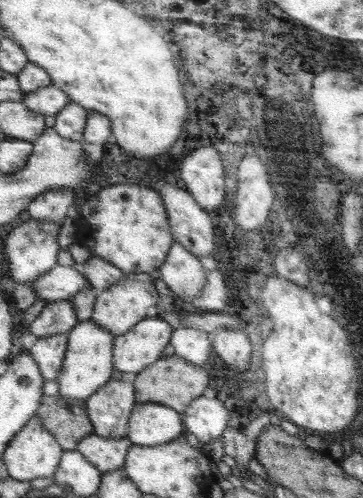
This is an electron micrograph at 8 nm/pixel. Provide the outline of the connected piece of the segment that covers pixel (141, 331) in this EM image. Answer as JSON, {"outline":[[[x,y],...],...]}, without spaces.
{"outline":[[[158,316],[156,318],[148,318],[144,322],[140,322],[130,334],[124,334],[124,336],[118,336],[114,342],[116,342],[116,350],[114,350],[114,356],[116,356],[116,370],[118,372],[134,372],[136,376],[144,370],[148,370],[152,364],[160,362],[164,356],[166,356],[166,350],[168,346],[172,346],[172,336],[174,336],[174,330],[166,320],[160,320]]]}

